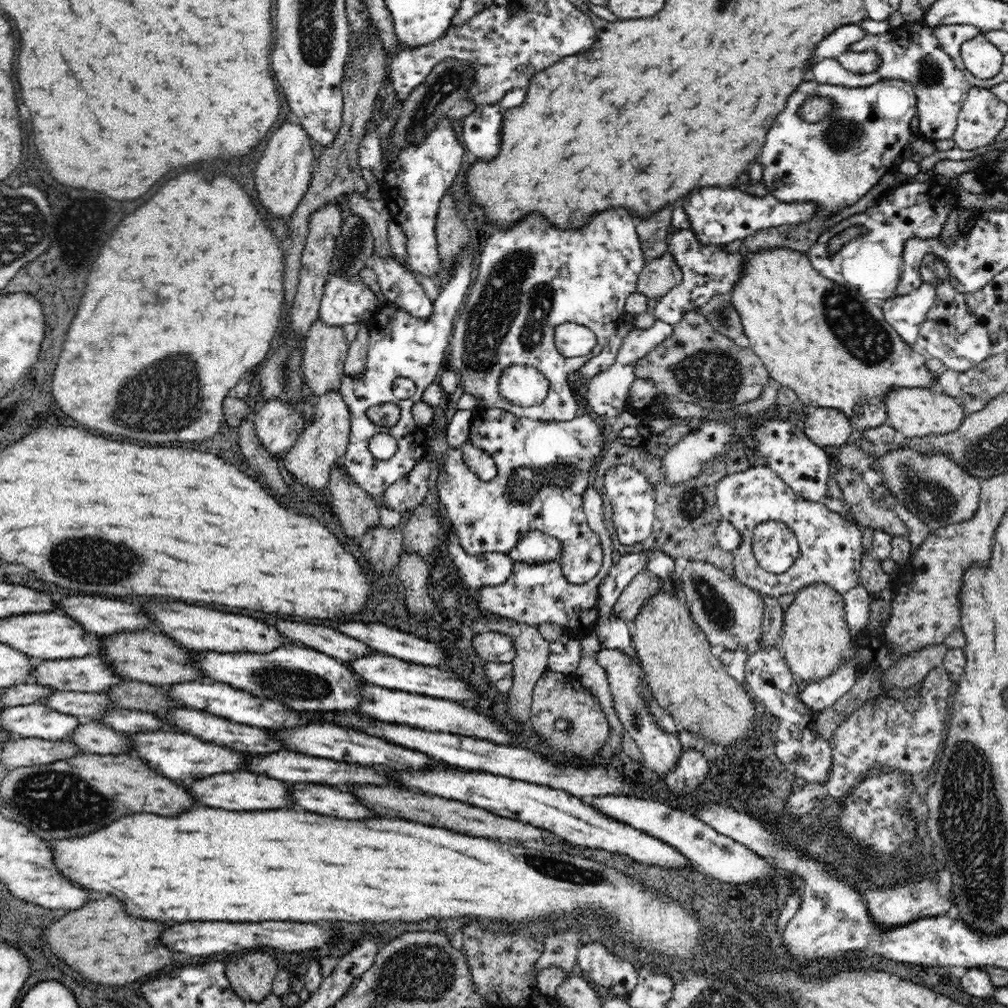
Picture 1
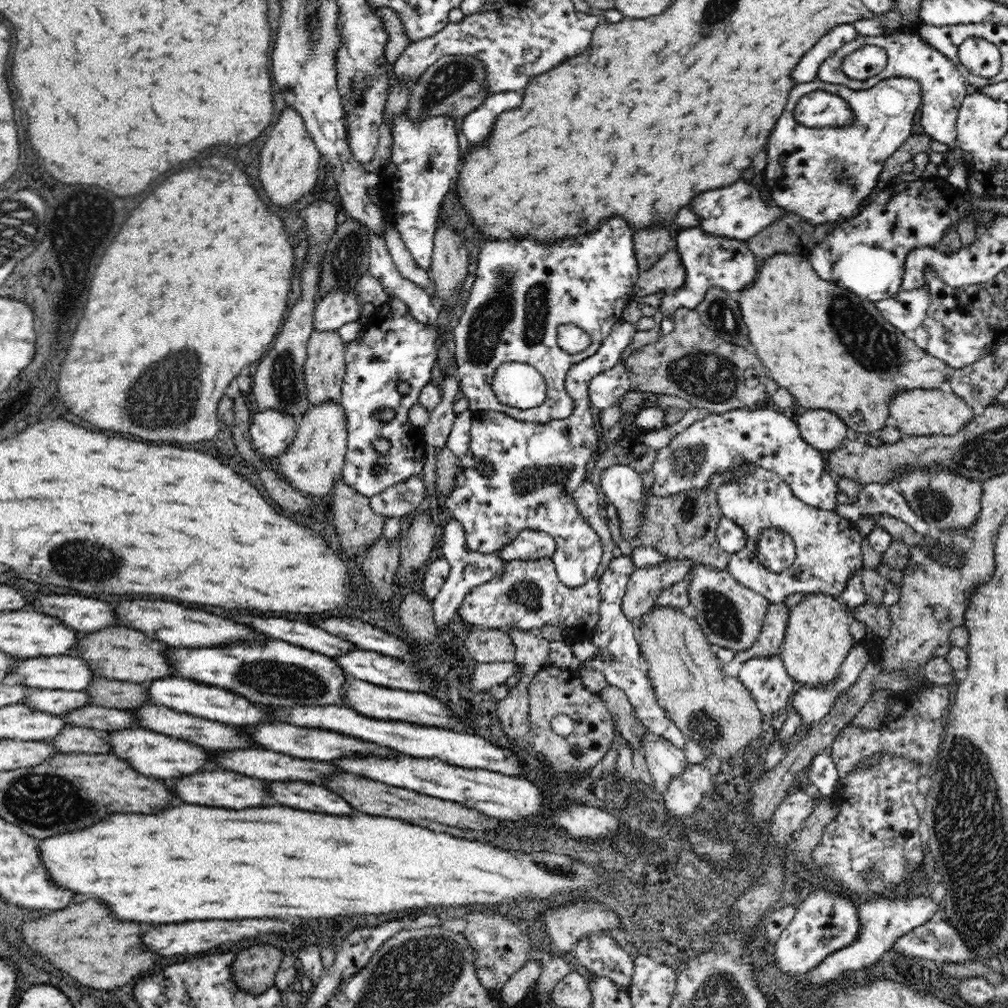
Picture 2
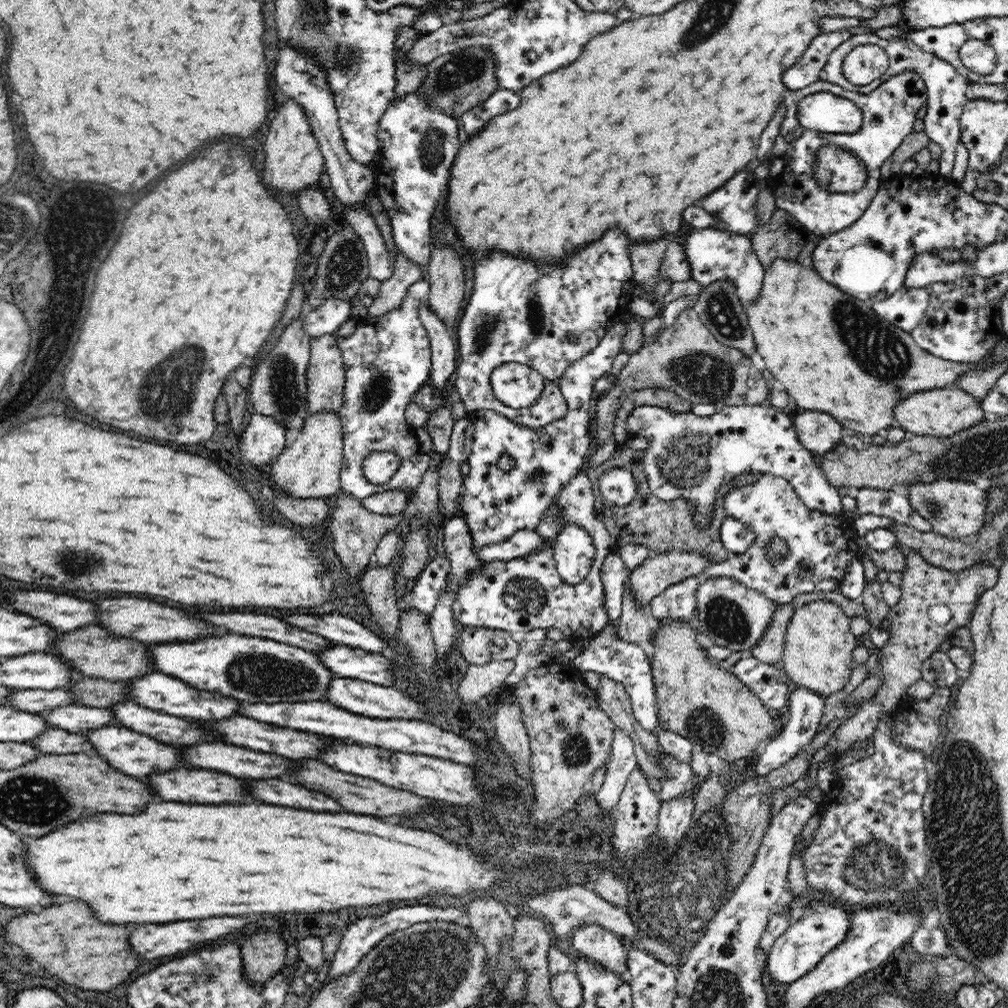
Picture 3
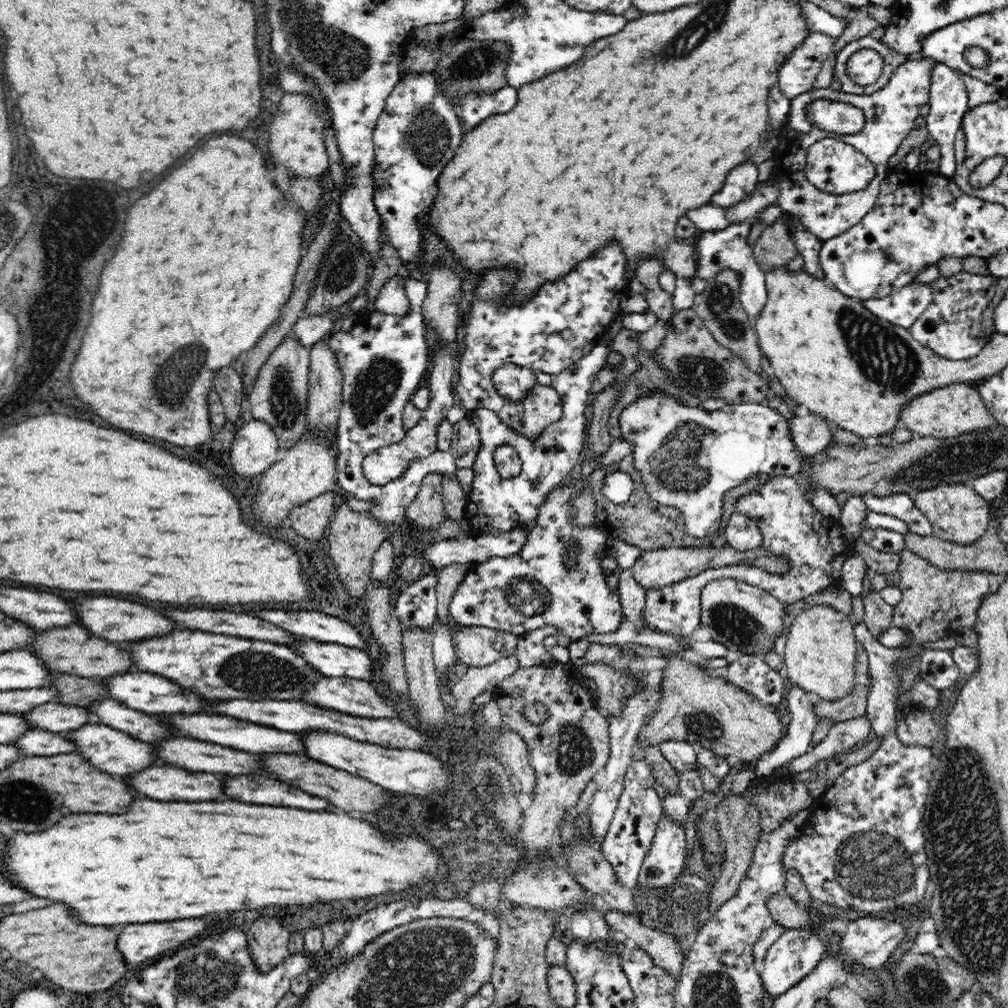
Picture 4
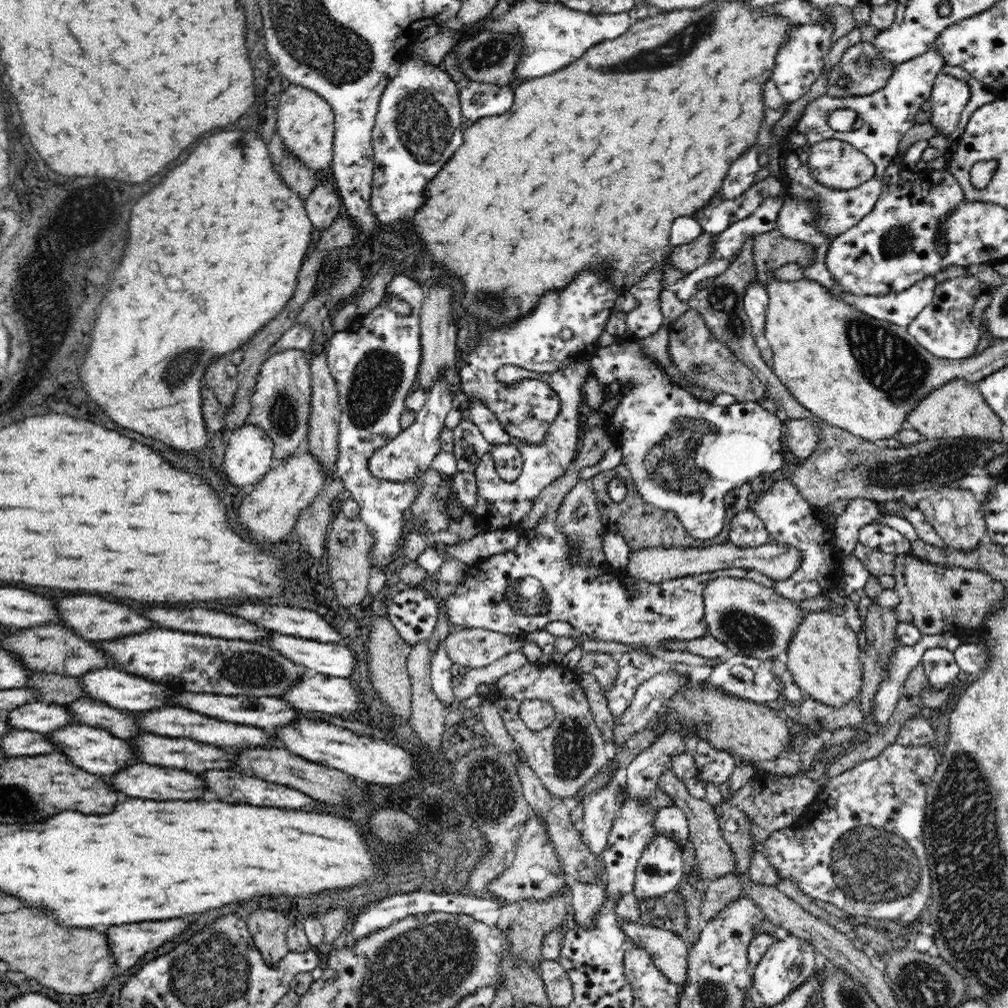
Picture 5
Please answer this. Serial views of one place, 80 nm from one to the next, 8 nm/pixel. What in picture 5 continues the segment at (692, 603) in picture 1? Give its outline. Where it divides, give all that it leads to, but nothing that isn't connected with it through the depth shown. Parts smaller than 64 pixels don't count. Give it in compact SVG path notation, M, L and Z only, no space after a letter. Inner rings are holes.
M736 577L712 579L703 588L703 601L708 634L726 644L728 648L734 650L738 655L746 655L763 661L770 661L776 658L778 654L787 652L787 646L795 633L796 627L802 617L806 615L806 611L800 609L800 602L788 600L780 596L774 589L758 582Z

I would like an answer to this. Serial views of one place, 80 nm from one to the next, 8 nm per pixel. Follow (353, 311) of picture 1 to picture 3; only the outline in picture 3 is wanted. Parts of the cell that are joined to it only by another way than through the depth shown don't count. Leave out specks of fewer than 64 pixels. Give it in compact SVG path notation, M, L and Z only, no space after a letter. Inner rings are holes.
M332 297L316 310L308 309L305 318L302 318L302 325L311 338L320 338L324 334L334 334L349 318L352 318L349 300Z

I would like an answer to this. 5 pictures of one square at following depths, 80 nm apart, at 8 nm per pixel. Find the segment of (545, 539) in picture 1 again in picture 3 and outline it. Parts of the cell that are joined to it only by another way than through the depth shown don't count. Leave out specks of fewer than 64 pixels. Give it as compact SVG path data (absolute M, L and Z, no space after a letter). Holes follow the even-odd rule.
M522 529L514 532L504 542L482 548L472 546L472 551L484 562L506 562L529 556L535 552L534 550L542 550L542 548L544 548L544 539L536 531Z

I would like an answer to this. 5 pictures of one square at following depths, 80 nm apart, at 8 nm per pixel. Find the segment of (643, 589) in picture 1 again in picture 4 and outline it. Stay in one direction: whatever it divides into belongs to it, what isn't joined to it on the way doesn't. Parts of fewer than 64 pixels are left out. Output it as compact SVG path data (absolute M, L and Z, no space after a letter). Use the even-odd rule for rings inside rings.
M725 545L724 548L702 548L702 547L668 547L665 549L648 550L632 566L631 573L634 580L646 590L658 590L679 580L690 578L704 572L706 569L733 565L736 563L752 563L766 569L770 573L783 573L789 563L782 557L774 557L769 550L761 546L748 551L740 551Z

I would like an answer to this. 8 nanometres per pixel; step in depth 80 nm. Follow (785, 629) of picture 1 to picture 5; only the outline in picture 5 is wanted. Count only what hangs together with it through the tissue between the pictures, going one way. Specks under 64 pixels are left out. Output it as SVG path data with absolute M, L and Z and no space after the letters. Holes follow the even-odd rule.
M826 610L806 612L787 646L787 656L787 670L806 696L834 708L840 708L852 699L858 699L863 681L862 653L858 649L856 632L846 622L844 615Z

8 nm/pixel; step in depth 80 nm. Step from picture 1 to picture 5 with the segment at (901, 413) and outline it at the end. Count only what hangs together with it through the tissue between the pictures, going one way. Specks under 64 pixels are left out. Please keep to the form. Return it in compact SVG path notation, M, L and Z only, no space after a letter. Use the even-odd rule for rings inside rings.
M954 378L939 386L918 402L906 416L919 434L926 439L976 438L984 441L1002 440L1002 419L990 409L976 382Z

